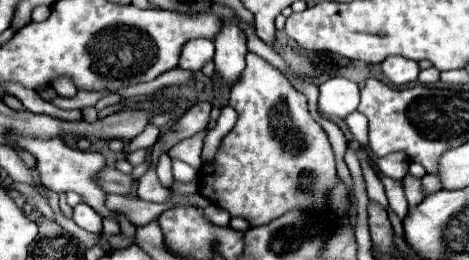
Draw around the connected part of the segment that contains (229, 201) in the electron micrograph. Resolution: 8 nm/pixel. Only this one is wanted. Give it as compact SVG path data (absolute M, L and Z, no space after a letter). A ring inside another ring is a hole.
M250 52L250 54L246 56L246 70L242 72L240 80L232 86L232 92L230 92L230 106L238 112L238 122L236 122L236 126L232 128L232 132L230 132L228 136L224 136L224 140L222 140L222 144L220 144L220 150L218 150L214 162L212 162L212 168L202 168L202 170L200 170L200 180L198 180L200 192L202 192L212 204L216 204L216 206L228 210L230 216L240 216L240 218L248 220L250 226L268 224L268 222L272 222L274 218L282 216L284 212L288 212L288 210L292 210L292 208L318 208L318 206L322 206L322 204L326 202L326 198L328 198L328 192L330 192L332 184L336 184L336 178L338 178L338 176L336 176L334 152L332 152L332 146L330 146L330 142L328 142L328 134L326 134L326 132L322 130L322 126L310 116L308 104L306 104L306 96L304 96L302 92L294 90L292 84L284 78L284 74L282 74L280 70L276 70L276 68L270 66L264 58L260 58L260 56L256 56L256 54Z

